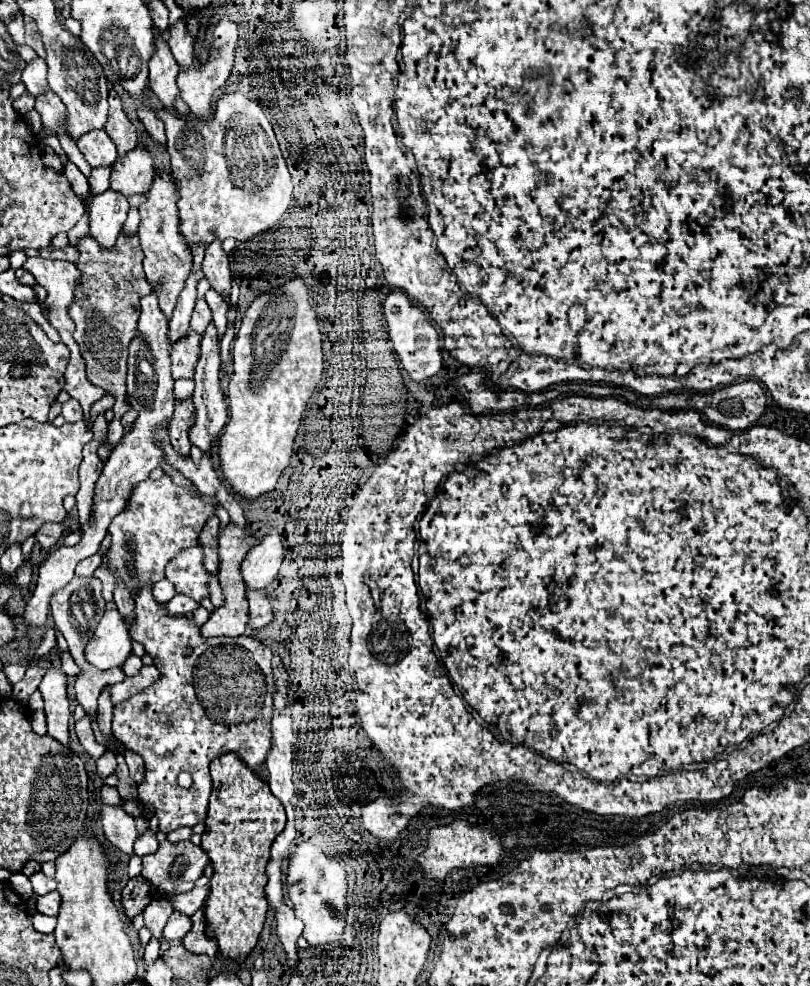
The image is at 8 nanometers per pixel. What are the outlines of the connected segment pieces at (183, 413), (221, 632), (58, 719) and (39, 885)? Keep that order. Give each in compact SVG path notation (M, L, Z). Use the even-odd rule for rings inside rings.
M186 399L182 403L176 403L172 421L168 425L168 433L170 433L170 443L174 445L174 449L178 453L182 453L182 457L188 457L190 453L190 441L188 441L188 427L192 425L190 421L194 419L194 407L192 401Z
M228 525L220 537L218 537L218 555L220 555L220 569L218 569L218 581L224 593L224 605L222 607L214 607L214 611L210 611L208 621L200 627L202 637L238 637L244 635L246 623L248 623L248 603L246 603L246 587L240 575L240 563L244 559L244 555L248 553L248 549L254 547L254 539L248 531L238 529L236 525Z
M48 669L38 687L46 703L44 711L46 711L48 735L64 745L68 745L68 721L70 721L70 701L66 681L68 675L62 669Z
M42 871L40 873L34 873L30 877L30 881L32 881L32 887L34 887L34 893L36 895L46 895L46 893L50 893L50 891L56 889L56 881L54 879L48 879Z

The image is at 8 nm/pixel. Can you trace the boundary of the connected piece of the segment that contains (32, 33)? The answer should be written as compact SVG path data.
M24 17L24 23L26 23L26 45L32 47L38 57L44 59L44 45L42 45L42 35L38 33L38 27L34 25L34 21L30 21L30 17Z

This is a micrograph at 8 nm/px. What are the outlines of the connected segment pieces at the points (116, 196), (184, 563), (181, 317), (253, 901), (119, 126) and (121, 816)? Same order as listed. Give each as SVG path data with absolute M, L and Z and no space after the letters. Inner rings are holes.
M104 191L94 195L88 203L88 223L90 223L90 237L94 237L102 249L112 249L118 233L128 215L128 199L116 191Z
M194 545L174 557L170 565L166 565L166 579L176 585L176 593L194 597L194 601L200 601L204 595L208 595L208 577L202 565L202 547Z
M202 271L190 273L184 291L178 297L178 303L176 303L176 309L174 309L174 315L170 319L170 327L168 327L170 345L174 345L174 341L178 341L180 337L184 337L188 333L188 329L190 329L188 321L190 321L190 315L192 315L192 309L194 309L194 303L196 303L196 283L202 277L204 277Z
M228 753L210 763L212 775L212 795L206 817L206 831L202 833L202 849L208 853L210 863L214 867L214 875L210 879L210 893L204 901L202 911L206 913L206 935L218 943L218 955L228 961L242 963L258 943L258 935L264 927L264 917L268 911L264 885L266 885L266 863L270 857L270 845L274 837L286 825L286 813L282 803L270 793L268 785L260 775L254 775L238 755Z
M110 89L108 103L110 103L110 109L108 109L108 121L106 121L104 131L106 131L108 137L116 143L116 147L118 147L118 157L124 157L130 149L136 147L136 129L134 129L134 125L128 121L128 117L124 115L120 97L116 95L114 89Z
M102 805L100 817L102 817L102 829L104 829L106 839L112 845L116 845L120 851L130 855L132 845L138 835L134 817L128 815L122 807L112 807L112 805Z

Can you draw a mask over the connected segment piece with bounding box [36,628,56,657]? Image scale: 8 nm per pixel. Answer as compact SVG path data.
M48 628L40 646L36 650L36 655L47 655L56 646L56 636L53 628Z

